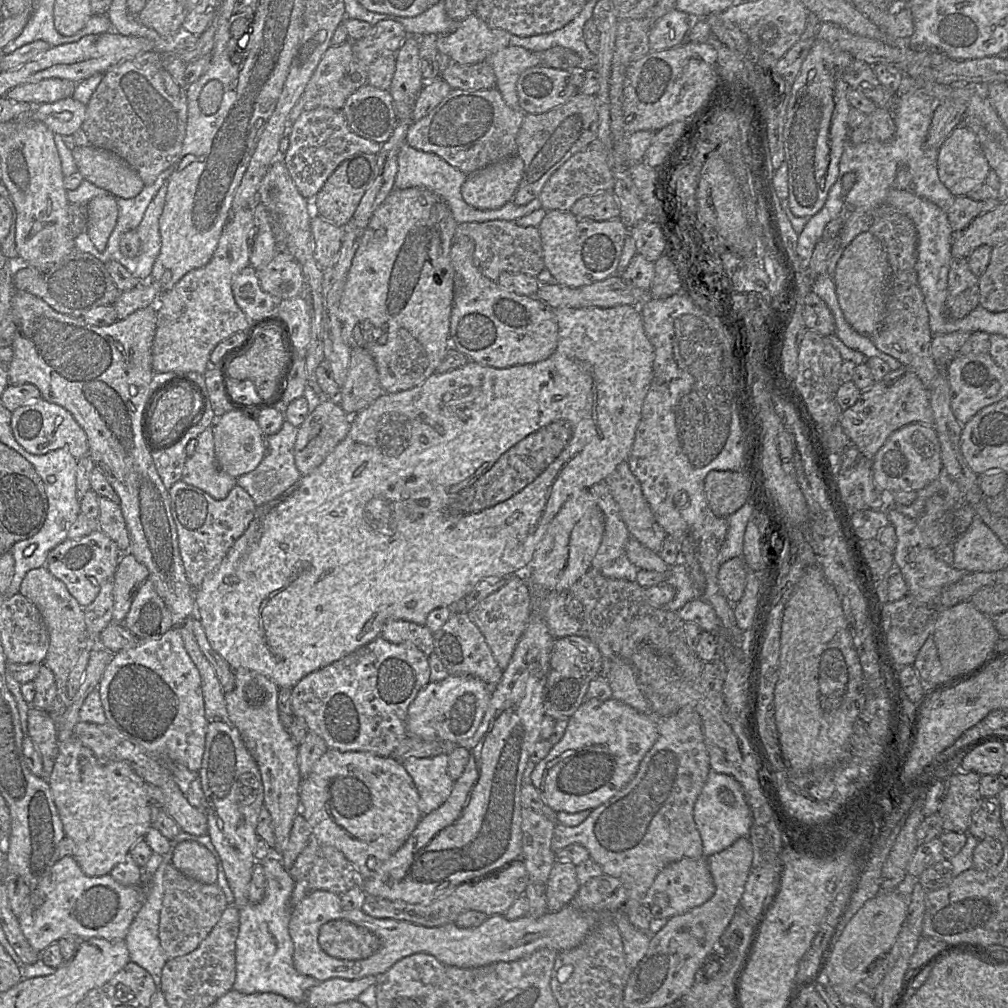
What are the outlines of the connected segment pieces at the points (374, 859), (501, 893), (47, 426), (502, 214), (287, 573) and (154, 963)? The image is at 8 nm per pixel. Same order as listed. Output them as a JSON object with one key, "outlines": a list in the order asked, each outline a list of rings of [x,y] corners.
{"outlines":[[[[328,749],[315,763],[310,774],[301,780],[299,798],[300,814],[309,824],[311,831],[320,843],[320,846],[331,846],[336,848],[353,864],[364,879],[370,878],[383,864],[383,862],[388,860],[405,844],[422,818],[422,814],[419,810],[419,794],[412,778],[402,764],[391,757],[380,757],[375,754],[365,752],[340,752]]],[[[520,858],[497,873],[459,885],[449,895],[429,904],[410,904],[402,900],[392,901],[367,895],[361,910],[374,918],[395,919],[424,927],[438,927],[455,923],[461,913],[470,910],[483,912],[488,917],[504,915],[511,905],[524,895],[529,882],[526,866]]],[[[42,397],[28,402],[12,412],[11,429],[16,441],[31,454],[42,455],[64,448],[77,460],[89,455],[86,434],[71,413]]],[[[404,143],[398,153],[398,171],[395,178],[395,188],[406,189],[421,187],[432,191],[440,196],[449,207],[454,220],[459,223],[465,222],[486,222],[490,220],[516,221],[517,219],[538,210],[541,207],[539,198],[535,198],[525,205],[516,205],[509,201],[502,207],[494,210],[480,210],[470,206],[463,199],[461,187],[468,178],[468,175],[448,164],[444,159],[434,153],[423,152]]],[[[622,305],[611,308],[560,308],[554,309],[558,324],[558,345],[555,352],[546,360],[517,365],[509,368],[493,368],[469,361],[466,365],[445,373],[434,373],[421,385],[397,393],[383,393],[368,407],[350,418],[350,430],[347,436],[325,458],[323,463],[299,480],[276,499],[257,506],[254,517],[245,532],[235,541],[224,557],[218,569],[205,578],[199,588],[195,589],[196,617],[201,622],[206,637],[213,648],[230,666],[231,669],[246,668],[269,678],[279,688],[292,689],[302,678],[315,672],[365,646],[381,634],[387,620],[403,620],[418,625],[425,625],[428,614],[441,607],[453,607],[459,600],[470,593],[481,581],[489,578],[508,578],[513,574],[527,574],[533,554],[546,533],[549,523],[559,512],[565,501],[580,490],[603,482],[630,455],[637,426],[641,419],[644,399],[652,381],[652,368],[655,359],[654,348],[648,339],[638,306]]],[[[180,831],[179,834],[170,842],[169,851],[163,856],[163,861],[159,865],[156,872],[147,880],[145,885],[145,901],[140,911],[137,913],[134,918],[128,933],[125,939],[126,945],[129,951],[130,961],[136,963],[137,965],[144,968],[152,976],[154,983],[159,990],[161,985],[162,970],[165,966],[168,958],[160,944],[159,940],[159,922],[160,922],[160,912],[162,909],[163,897],[164,897],[164,876],[166,872],[166,867],[168,864],[172,863],[172,857],[174,855],[174,850],[176,846],[182,841],[195,841],[204,847],[206,847],[216,858],[218,866],[217,874],[217,885],[222,889],[226,896],[228,905],[233,905],[234,895],[231,891],[224,869],[222,867],[222,862],[218,852],[216,851],[214,845],[211,842],[209,835],[206,833],[201,836],[195,836],[183,831]]]]}

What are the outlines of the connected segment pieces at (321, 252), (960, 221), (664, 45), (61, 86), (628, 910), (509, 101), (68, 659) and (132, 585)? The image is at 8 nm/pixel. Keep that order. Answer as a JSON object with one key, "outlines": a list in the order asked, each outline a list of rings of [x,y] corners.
{"outlines":[[[[314,213],[310,227],[314,239],[314,258],[323,270],[327,270],[338,259],[342,245],[343,228],[335,226]]],[[[957,196],[946,212],[953,231],[965,229],[975,218],[993,210],[999,204],[995,197],[983,201],[975,201],[968,196]]],[[[677,9],[671,10],[652,24],[648,35],[650,50],[662,51],[681,45],[696,20]]],[[[48,78],[34,83],[24,83],[10,89],[5,97],[12,101],[27,102],[35,106],[52,103],[73,96],[76,83],[60,78]]],[[[683,707],[673,715],[656,718],[658,738],[640,762],[632,780],[614,797],[593,809],[588,818],[578,826],[556,824],[551,843],[554,853],[571,844],[584,846],[589,851],[590,858],[601,866],[603,874],[619,878],[628,891],[623,910],[630,923],[643,932],[650,932],[649,924],[652,919],[648,909],[641,905],[641,899],[659,872],[683,858],[704,857],[702,839],[694,821],[693,809],[711,770],[701,718],[696,711],[690,707]]],[[[509,45],[490,55],[485,62],[494,71],[495,87],[505,103],[513,109],[519,109],[516,83],[523,71],[541,65],[541,52],[531,52],[520,46]]],[[[45,566],[32,569],[25,574],[19,593],[37,607],[45,622],[49,634],[49,647],[42,664],[53,672],[58,690],[66,692],[69,673],[80,650],[88,644],[84,610],[69,593],[66,585],[54,577]]],[[[129,552],[123,553],[113,578],[112,621],[123,623],[131,603],[141,586],[148,578],[147,568]]]]}

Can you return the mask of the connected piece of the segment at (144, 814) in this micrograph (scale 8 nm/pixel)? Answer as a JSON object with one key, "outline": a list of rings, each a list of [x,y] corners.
{"outline":[[[74,736],[58,741],[58,753],[52,771],[47,778],[64,833],[75,844],[74,858],[83,873],[89,877],[110,874],[112,869],[129,853],[131,847],[143,839],[152,826],[150,804],[145,782],[122,761],[101,761]]]}

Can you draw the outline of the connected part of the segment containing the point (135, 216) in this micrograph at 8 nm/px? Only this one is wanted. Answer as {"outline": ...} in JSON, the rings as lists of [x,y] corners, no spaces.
{"outline":[[[174,164],[162,171],[151,185],[145,185],[141,192],[133,198],[116,197],[118,205],[118,218],[114,227],[117,233],[117,242],[120,243],[122,235],[136,229],[143,219],[144,213],[160,187],[170,177]]]}

